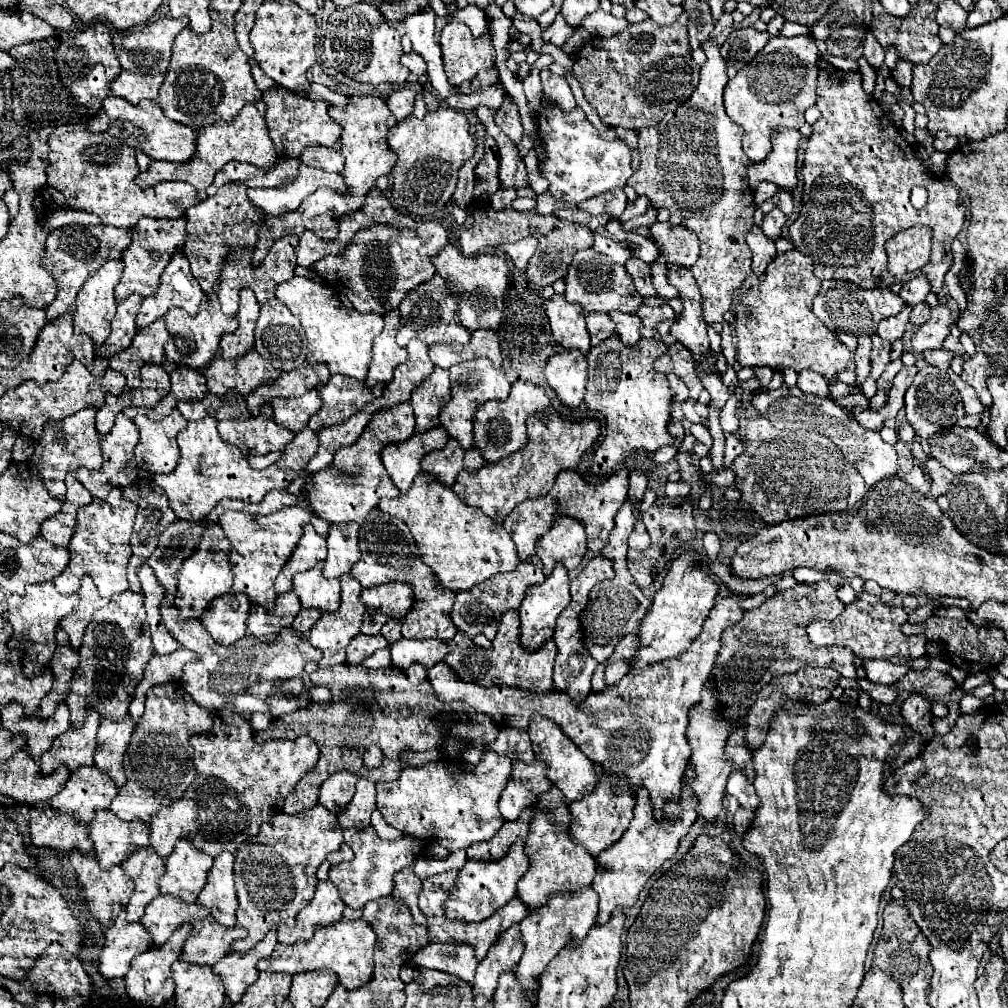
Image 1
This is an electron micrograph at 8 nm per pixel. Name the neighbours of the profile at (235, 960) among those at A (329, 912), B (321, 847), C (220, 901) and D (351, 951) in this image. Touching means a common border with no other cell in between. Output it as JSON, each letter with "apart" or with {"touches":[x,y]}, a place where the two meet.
{"A":{"touches":[277,935]},"B":{"touches":[256,944]},"C":"apart","D":{"touches":[265,958]}}

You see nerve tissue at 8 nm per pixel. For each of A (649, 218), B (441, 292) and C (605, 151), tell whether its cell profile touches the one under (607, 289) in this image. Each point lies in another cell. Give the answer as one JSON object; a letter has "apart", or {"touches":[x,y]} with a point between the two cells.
{"A":"apart","B":"apart","C":"apart"}

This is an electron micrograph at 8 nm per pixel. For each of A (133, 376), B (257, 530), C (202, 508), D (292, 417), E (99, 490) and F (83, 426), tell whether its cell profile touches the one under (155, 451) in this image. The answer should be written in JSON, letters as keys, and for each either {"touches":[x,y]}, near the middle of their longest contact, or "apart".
{"A":"apart","B":"apart","C":{"touches":[179,452]},"D":"apart","E":{"touches":[136,444]},"F":"apart"}

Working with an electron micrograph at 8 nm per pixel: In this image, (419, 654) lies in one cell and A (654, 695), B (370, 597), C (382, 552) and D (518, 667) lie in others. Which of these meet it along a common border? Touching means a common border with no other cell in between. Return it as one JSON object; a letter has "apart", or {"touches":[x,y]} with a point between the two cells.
{"A":{"touches":[434,664]},"B":"apart","C":{"touches":[424,639]},"D":{"touches":[447,651]}}

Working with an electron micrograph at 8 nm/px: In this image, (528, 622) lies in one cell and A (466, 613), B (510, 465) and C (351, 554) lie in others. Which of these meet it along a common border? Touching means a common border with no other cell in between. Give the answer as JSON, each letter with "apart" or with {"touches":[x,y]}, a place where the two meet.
{"A":{"touches":[527,589]},"B":"apart","C":"apart"}

